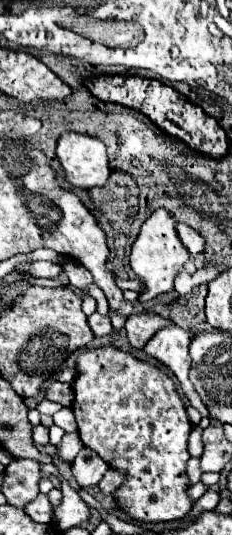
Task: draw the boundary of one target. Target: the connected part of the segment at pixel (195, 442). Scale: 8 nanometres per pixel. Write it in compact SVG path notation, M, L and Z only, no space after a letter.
M195 426L193 432L191 432L191 438L189 438L189 454L191 456L201 456L203 454L203 440L201 440L201 428Z

